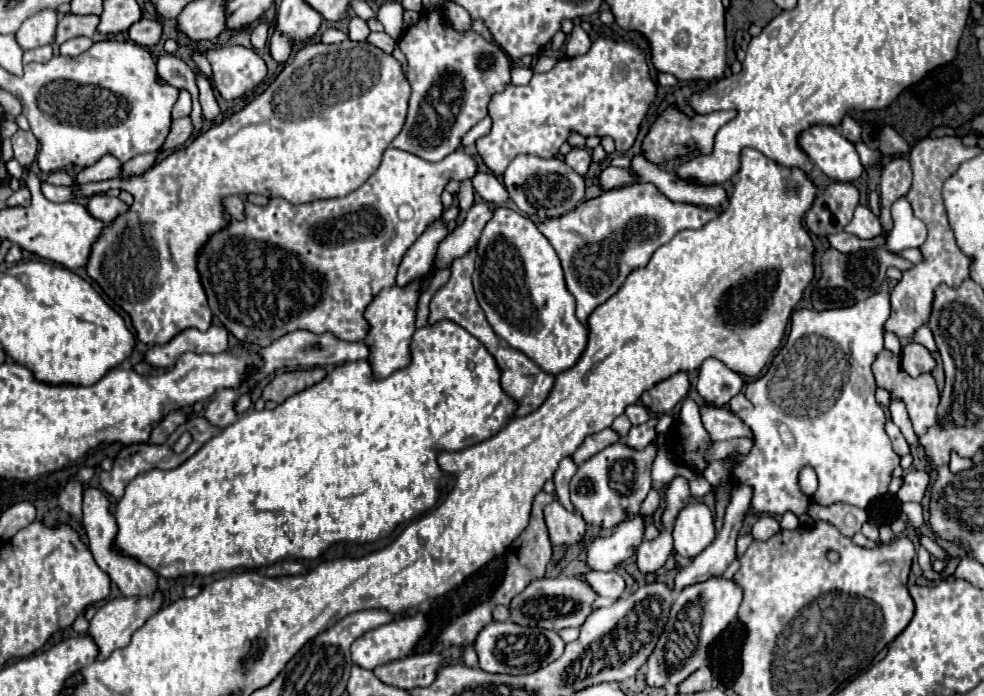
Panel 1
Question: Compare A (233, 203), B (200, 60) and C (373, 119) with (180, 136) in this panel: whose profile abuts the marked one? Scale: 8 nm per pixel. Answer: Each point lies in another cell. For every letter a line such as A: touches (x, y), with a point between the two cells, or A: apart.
A: apart
B: apart
C: touches (179, 147)

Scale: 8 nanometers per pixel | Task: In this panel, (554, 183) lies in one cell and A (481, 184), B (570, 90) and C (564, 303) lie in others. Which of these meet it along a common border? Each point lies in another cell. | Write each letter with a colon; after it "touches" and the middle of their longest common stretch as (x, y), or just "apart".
A: touches (506, 190)
B: touches (530, 154)
C: touches (524, 213)

